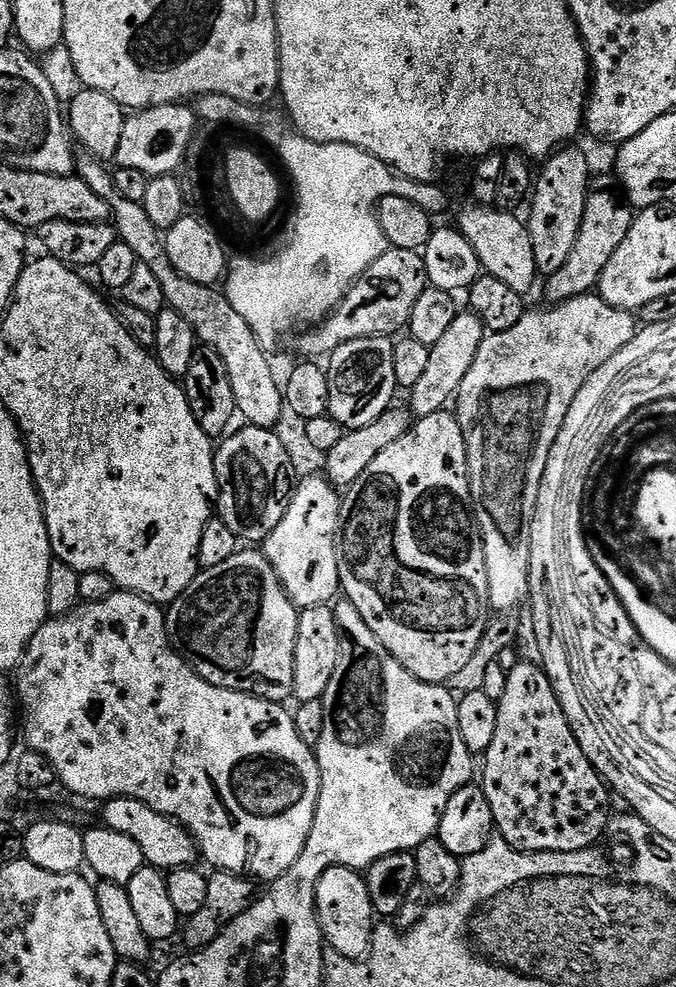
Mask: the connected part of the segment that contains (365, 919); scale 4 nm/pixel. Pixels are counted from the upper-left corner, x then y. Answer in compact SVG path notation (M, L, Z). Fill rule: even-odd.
M327 868L316 887L316 913L329 949L351 960L363 960L372 947L374 913L364 876L355 868Z

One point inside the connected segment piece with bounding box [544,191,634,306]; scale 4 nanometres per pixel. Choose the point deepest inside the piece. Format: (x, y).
(605, 223)

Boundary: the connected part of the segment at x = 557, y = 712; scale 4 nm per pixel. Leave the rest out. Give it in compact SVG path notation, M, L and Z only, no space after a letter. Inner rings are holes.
M516 662L513 668L507 669L506 688L499 693L496 709L498 710L498 726L494 726L494 742L482 754L484 760L484 780L482 787L486 794L486 802L490 802L492 811L492 823L499 839L506 841L510 847L517 848L520 852L580 852L583 848L591 848L597 843L596 839L607 829L610 824L610 813L608 814L608 796L610 789L603 778L596 773L596 768L582 754L582 746L578 746L578 738L562 710L562 706L556 697L554 686L550 678L545 674L539 663Z

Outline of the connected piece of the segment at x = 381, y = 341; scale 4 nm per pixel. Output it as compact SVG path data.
M367 336L351 340L335 348L327 357L326 371L330 398L327 415L336 420L345 430L370 426L376 416L393 407L392 400L398 395L394 378L393 341L387 336Z

